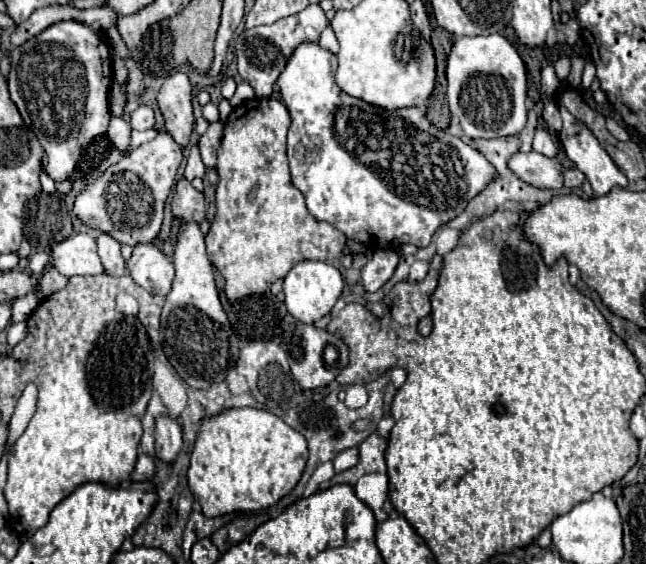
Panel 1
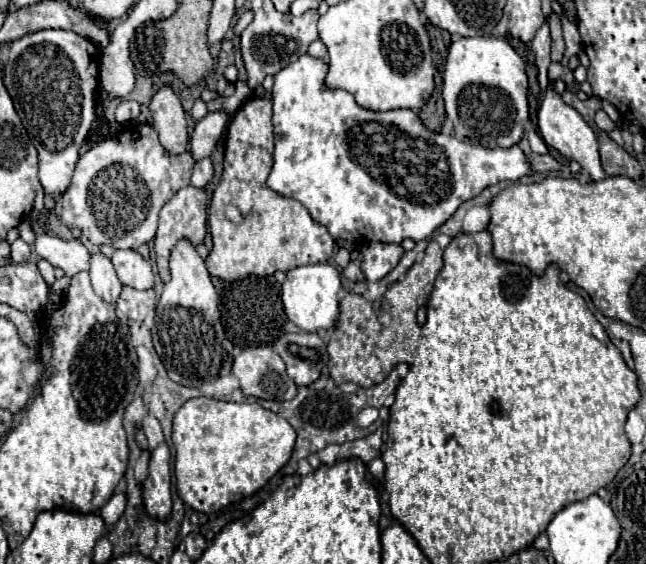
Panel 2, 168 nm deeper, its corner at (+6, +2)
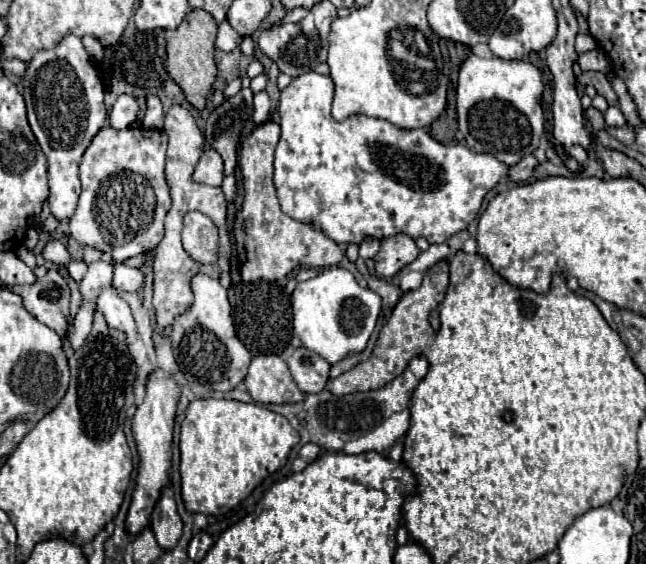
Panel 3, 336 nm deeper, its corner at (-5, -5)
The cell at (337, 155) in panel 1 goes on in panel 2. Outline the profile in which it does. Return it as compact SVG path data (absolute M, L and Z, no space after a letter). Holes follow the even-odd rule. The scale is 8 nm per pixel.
M304 54L274 76L272 124L276 144L266 184L276 194L302 202L312 220L326 226L334 240L400 244L404 238L412 238L420 242L430 238L462 202L478 196L486 186L498 184L500 180L516 182L532 174L528 158L518 146L508 150L484 148L456 140L454 136L430 132L412 110L372 112L360 108L344 90L322 90L326 72L328 64L324 60Z

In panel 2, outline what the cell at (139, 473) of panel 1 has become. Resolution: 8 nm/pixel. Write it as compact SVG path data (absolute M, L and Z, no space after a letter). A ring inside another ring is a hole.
M118 492L118 494L114 494L112 498L110 498L110 502L104 506L104 508L100 508L100 518L104 520L104 524L110 528L112 524L116 524L116 520L122 516L122 512L124 512L124 506L126 506L126 494L122 494L122 492Z

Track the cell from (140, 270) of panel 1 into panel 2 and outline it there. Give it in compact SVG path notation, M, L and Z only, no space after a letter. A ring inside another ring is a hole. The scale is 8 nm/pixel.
M116 250L112 256L112 264L124 286L132 286L136 290L154 286L154 272L150 262L136 250Z

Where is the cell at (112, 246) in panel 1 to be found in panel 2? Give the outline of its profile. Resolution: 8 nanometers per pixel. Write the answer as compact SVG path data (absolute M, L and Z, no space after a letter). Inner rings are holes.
M100 252L92 254L90 260L90 280L94 292L108 304L114 304L122 292L122 284L114 272L112 262Z

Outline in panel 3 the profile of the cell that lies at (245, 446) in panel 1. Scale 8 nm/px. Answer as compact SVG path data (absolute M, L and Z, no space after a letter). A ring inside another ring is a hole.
M197 399L191 401L187 417L181 423L181 497L191 513L225 515L245 501L265 479L281 469L291 449L299 443L299 433L291 423L255 403L239 403L229 399Z

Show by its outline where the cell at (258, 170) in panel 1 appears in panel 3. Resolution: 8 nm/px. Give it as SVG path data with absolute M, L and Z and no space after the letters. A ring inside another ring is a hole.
M267 121L245 137L239 151L245 199L241 209L235 213L233 237L243 281L277 281L297 267L333 267L343 259L343 249L323 231L317 231L311 223L295 221L281 211L273 187L273 153L279 135L279 125L275 121Z

